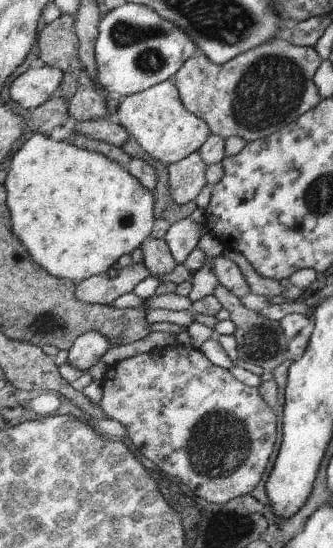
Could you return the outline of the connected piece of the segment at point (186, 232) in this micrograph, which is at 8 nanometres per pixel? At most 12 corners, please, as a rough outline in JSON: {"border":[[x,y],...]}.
{"border":[[187,217],[172,224],[164,239],[183,264],[206,232]]}

